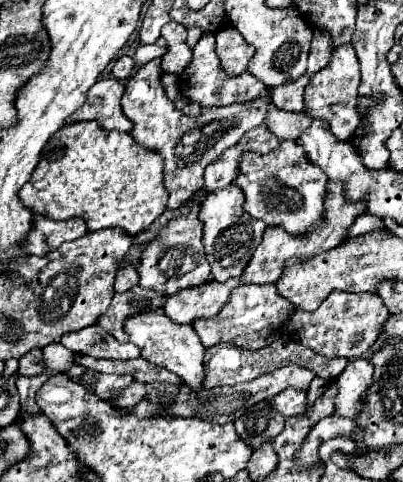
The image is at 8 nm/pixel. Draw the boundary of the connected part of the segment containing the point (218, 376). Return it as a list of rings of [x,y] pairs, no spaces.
[[[289,338],[277,340],[271,346],[265,346],[257,352],[251,350],[243,350],[237,348],[233,344],[217,344],[213,346],[213,352],[205,354],[205,378],[203,378],[203,388],[215,388],[215,386],[233,386],[239,382],[249,382],[261,374],[271,374],[281,366],[289,366],[289,364],[299,364],[305,366],[309,370],[313,370],[319,378],[323,380],[333,380],[337,378],[337,374],[341,374],[341,370],[345,368],[347,360],[345,358],[323,358],[319,354],[315,354],[313,350],[295,344]]]

